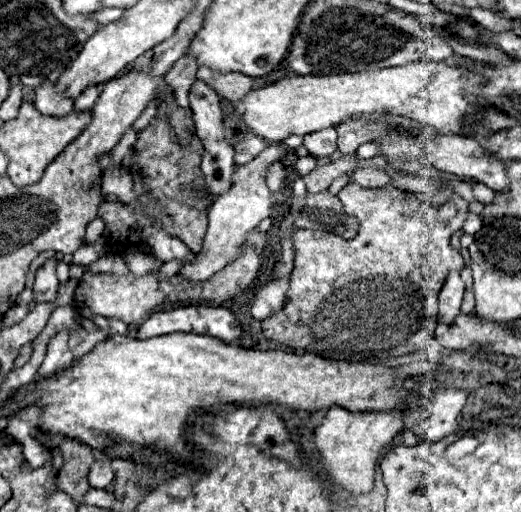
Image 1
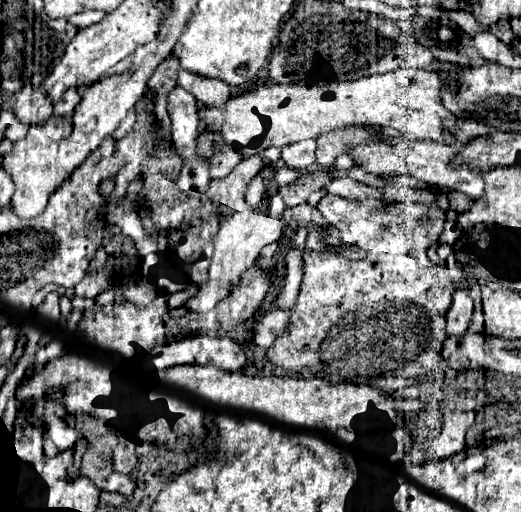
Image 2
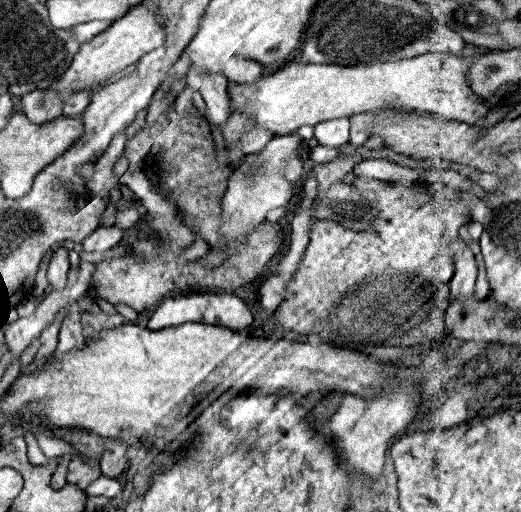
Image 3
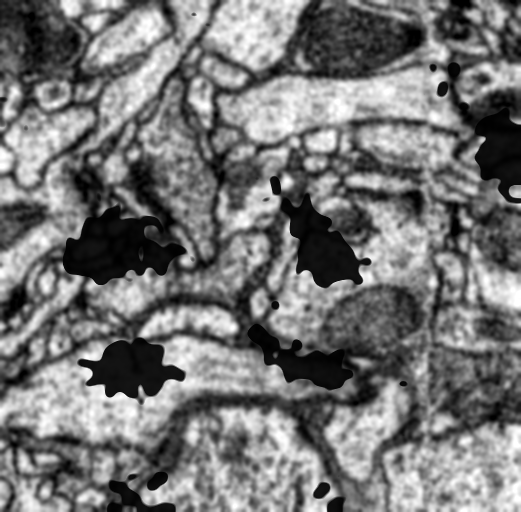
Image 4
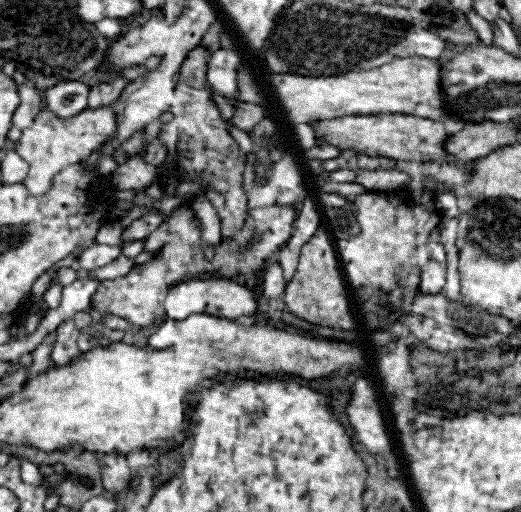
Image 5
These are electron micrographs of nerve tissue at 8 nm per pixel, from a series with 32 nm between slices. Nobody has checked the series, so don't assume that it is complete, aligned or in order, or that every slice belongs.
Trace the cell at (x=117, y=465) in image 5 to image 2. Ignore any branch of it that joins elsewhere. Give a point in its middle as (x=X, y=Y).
(x=125, y=461)

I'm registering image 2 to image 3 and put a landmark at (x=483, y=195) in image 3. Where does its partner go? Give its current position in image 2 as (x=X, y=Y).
(x=451, y=214)

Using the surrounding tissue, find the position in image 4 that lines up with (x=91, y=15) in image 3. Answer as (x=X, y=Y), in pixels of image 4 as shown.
(x=102, y=5)

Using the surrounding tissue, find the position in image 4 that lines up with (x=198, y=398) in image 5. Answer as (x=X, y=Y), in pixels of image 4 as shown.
(x=181, y=419)

